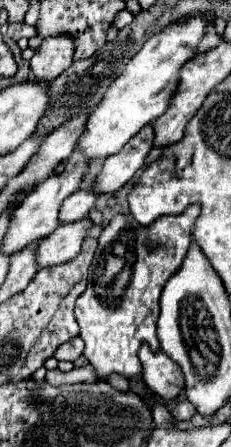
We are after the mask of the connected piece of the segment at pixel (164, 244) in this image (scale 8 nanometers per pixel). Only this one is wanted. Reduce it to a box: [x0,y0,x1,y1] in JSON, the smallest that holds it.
[76,204,198,380]

